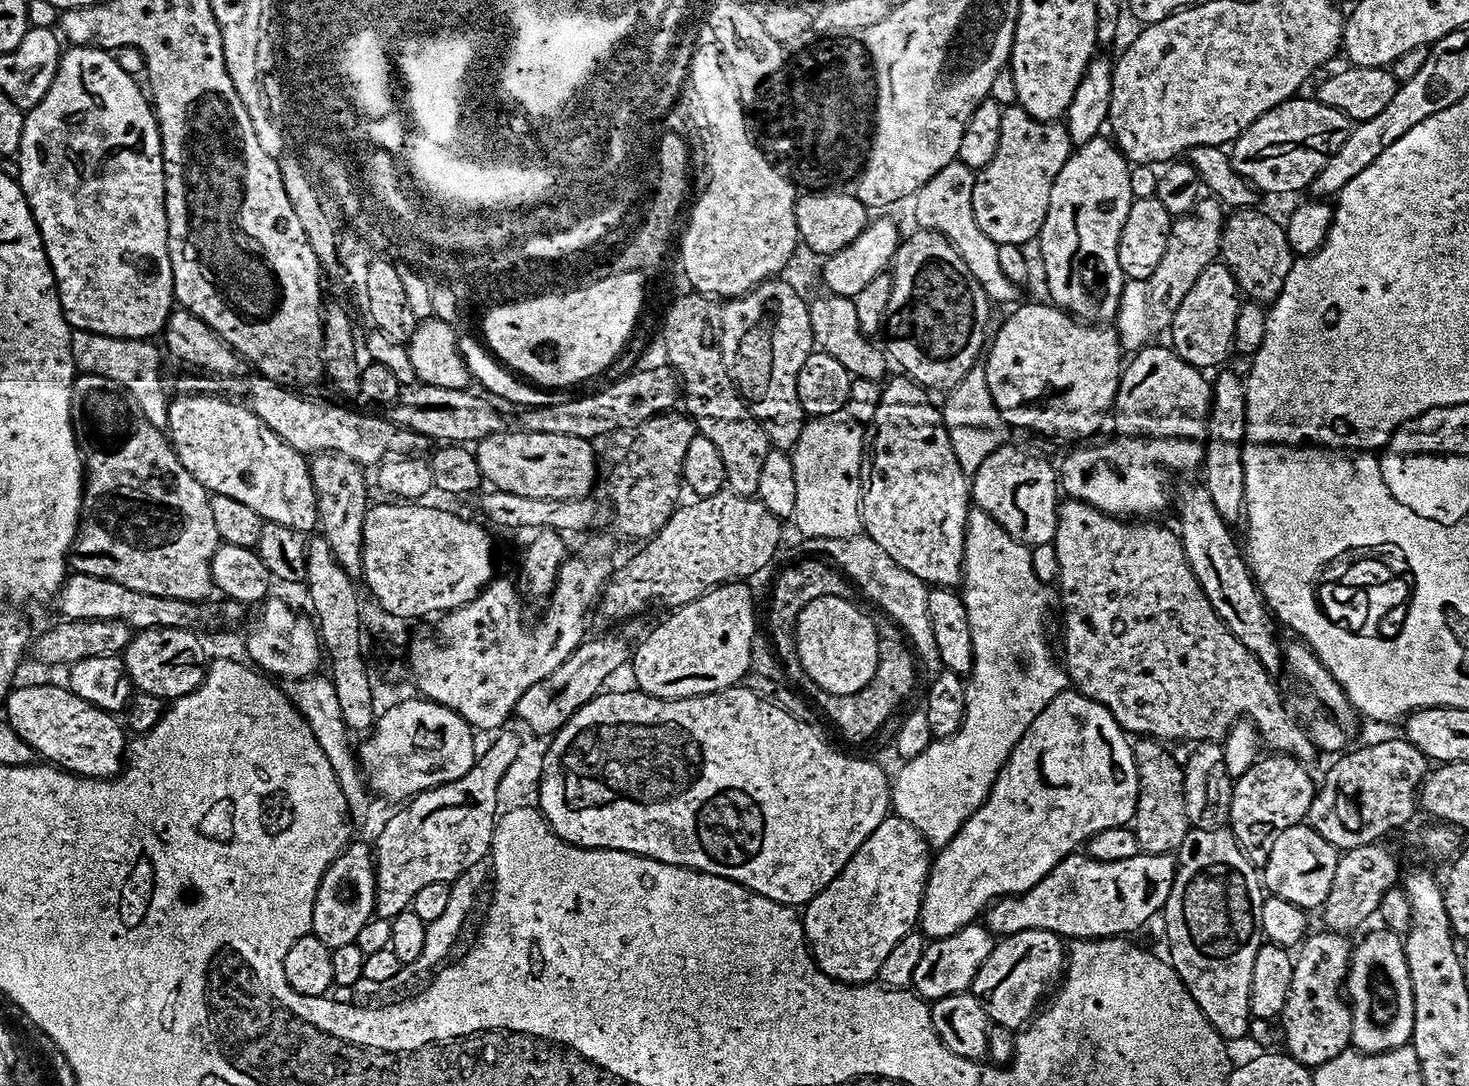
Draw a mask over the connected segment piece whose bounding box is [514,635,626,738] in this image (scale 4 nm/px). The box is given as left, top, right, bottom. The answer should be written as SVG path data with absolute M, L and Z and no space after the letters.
M604 635L596 640L585 639L572 656L550 674L550 678L536 682L526 694L522 694L516 703L515 719L520 719L530 731L545 738L559 732L582 705L605 691L610 674L625 665L624 652L620 652L620 648L624 648L624 644L616 644L616 640L608 640Z

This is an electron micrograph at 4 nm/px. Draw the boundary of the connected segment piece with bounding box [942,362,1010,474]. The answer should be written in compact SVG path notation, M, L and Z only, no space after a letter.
M977 362L966 374L966 378L948 393L942 403L942 419L950 434L950 446L954 446L954 454L960 467L971 474L982 466L982 462L990 453L1005 447L1004 440L1010 433L1009 425L1004 423L1002 414L996 408L994 398L990 394L990 386L986 386L986 374L983 363Z

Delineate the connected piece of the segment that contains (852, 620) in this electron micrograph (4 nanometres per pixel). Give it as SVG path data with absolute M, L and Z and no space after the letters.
M819 596L796 619L795 659L800 659L816 688L839 696L860 692L876 677L882 647L875 622L850 601L842 596Z

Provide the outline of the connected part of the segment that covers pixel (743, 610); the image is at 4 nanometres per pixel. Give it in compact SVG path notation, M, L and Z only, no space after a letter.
M744 582L721 584L689 604L679 605L669 620L664 620L631 653L630 663L637 675L637 689L648 696L663 700L681 700L691 696L705 696L724 688L739 685L749 675L751 666L751 639L758 632L756 612L752 609L752 592Z

